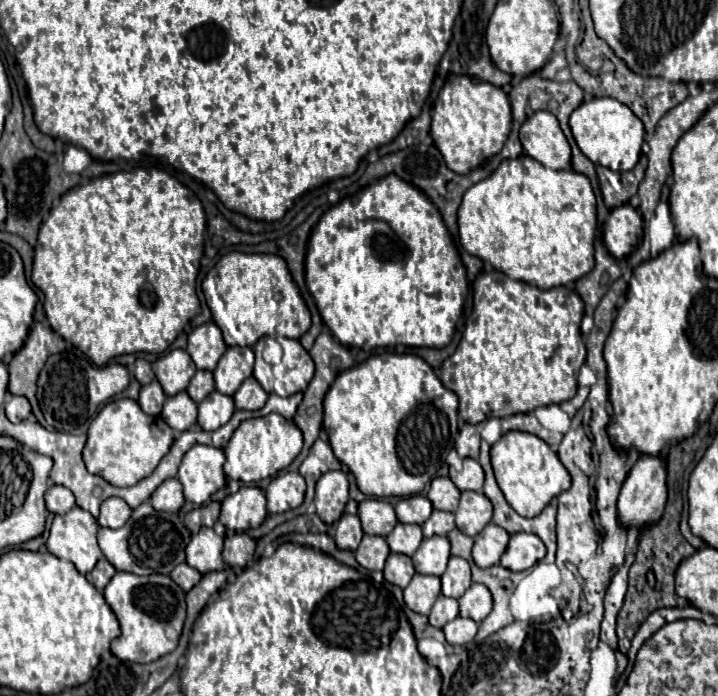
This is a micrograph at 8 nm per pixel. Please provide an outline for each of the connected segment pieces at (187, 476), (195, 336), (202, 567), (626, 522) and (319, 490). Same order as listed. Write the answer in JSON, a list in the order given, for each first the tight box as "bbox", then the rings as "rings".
[{"bbox":[178,445,224,505],"rings":[[[194,445],[182,459],[178,481],[184,487],[186,501],[204,505],[224,483],[224,451],[210,445]]]},{"bbox":[186,321,226,371],"rings":[[[208,321],[192,329],[192,333],[188,335],[186,351],[198,369],[214,371],[214,367],[218,365],[218,359],[226,351],[226,343],[222,339],[218,325],[214,321]]]},{"bbox":[186,527,226,573],"rings":[[[202,527],[186,547],[186,563],[198,569],[200,573],[220,571],[226,567],[224,557],[224,539],[214,533],[210,527]]]},{"bbox":[618,455,668,529],"rings":[[[642,455],[638,457],[638,461],[634,463],[634,467],[630,469],[620,497],[618,497],[618,515],[624,527],[636,525],[640,529],[644,529],[648,523],[654,523],[660,519],[664,505],[666,505],[666,479],[668,479],[668,471],[666,471],[666,461],[658,455]]]},{"bbox":[316,471,348,525],"rings":[[[344,471],[336,473],[324,473],[320,481],[316,483],[316,515],[326,523],[332,525],[340,519],[344,513],[344,507],[348,503],[348,479]]]}]

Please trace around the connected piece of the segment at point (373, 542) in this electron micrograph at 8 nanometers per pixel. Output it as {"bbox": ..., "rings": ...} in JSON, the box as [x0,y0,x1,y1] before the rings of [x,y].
{"bbox":[354,535,390,569],"rings":[[[364,535],[360,547],[354,551],[356,553],[356,561],[366,567],[366,569],[384,569],[384,563],[390,555],[388,543],[384,537],[376,537],[376,535]]]}

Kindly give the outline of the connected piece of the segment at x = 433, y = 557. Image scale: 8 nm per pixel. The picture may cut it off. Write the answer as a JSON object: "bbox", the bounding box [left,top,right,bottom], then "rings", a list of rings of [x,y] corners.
{"bbox":[412,537,450,575],"rings":[[[430,537],[424,539],[418,551],[412,555],[414,567],[422,575],[442,575],[450,559],[450,541],[448,537]]]}

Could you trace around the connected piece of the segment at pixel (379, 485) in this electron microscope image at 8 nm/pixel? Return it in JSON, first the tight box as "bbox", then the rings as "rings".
{"bbox":[324,353,458,497],"rings":[[[382,353],[338,373],[324,397],[324,429],[336,459],[348,465],[364,495],[408,497],[420,493],[436,477],[454,447],[458,437],[458,397],[450,389],[444,389],[442,381],[422,357]]]}

